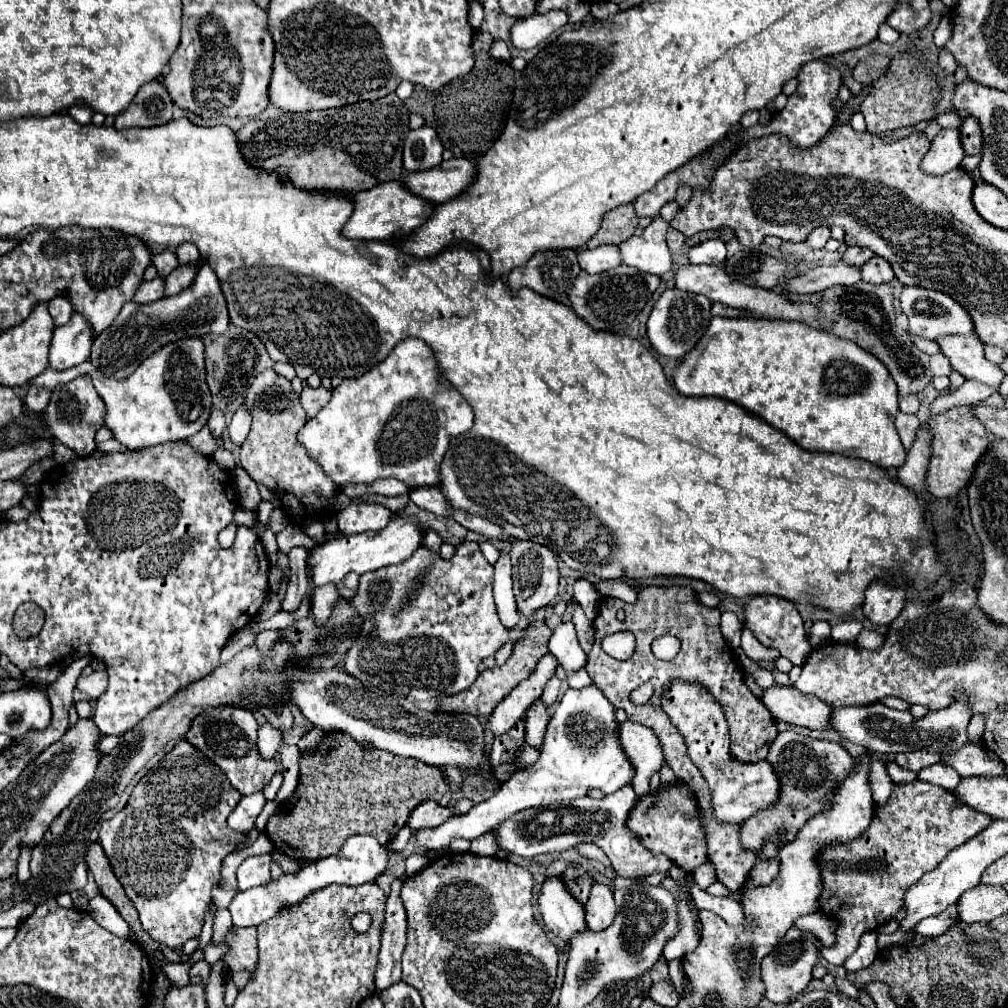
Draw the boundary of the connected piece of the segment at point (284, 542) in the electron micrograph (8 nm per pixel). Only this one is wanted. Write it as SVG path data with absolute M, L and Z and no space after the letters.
M286 526L280 534L276 534L276 540L278 540L278 550L284 554L288 554L288 550L294 546L310 548L312 544L304 534L304 530L300 530L300 526Z

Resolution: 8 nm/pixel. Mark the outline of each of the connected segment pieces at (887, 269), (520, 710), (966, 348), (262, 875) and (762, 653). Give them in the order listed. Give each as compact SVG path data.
M872 256L872 260L868 260L862 268L862 280L870 282L870 284L882 284L882 282L890 282L894 280L894 272L892 266L880 258L880 256Z
M546 654L544 658L540 658L540 662L536 664L536 668L532 670L532 674L520 682L520 686L516 686L498 706L496 710L490 714L486 728L492 736L500 736L504 732L508 732L518 720L522 720L526 708L542 696L542 688L546 684L546 680L554 674L558 662L552 654Z
M946 336L938 338L936 342L940 344L942 354L950 360L952 368L960 372L966 380L982 382L994 392L1000 388L1006 374L998 364L988 362L988 358L984 358L984 342L980 342L980 338Z
M270 854L248 858L238 868L238 888L248 890L252 886L264 886L270 882Z
M748 628L742 630L742 650L746 652L748 658L752 658L752 660L756 660L756 662L762 662L762 660L776 660L776 658L780 656L778 650L762 646L762 644L754 638L754 634L752 634Z

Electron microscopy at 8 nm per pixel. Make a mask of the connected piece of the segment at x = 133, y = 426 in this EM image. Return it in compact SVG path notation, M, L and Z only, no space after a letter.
M180 338L178 342L162 346L124 382L110 380L96 368L92 370L90 362L82 362L80 366L62 372L46 368L42 374L32 378L26 388L40 386L52 392L56 386L64 386L84 374L94 374L92 384L106 402L106 426L114 432L120 444L132 450L142 450L170 440L186 440L208 422L212 412L212 394L208 394L202 338Z

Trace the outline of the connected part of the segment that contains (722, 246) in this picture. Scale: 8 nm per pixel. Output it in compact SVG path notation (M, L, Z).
M708 240L688 250L688 260L692 264L722 264L726 260L726 242Z

